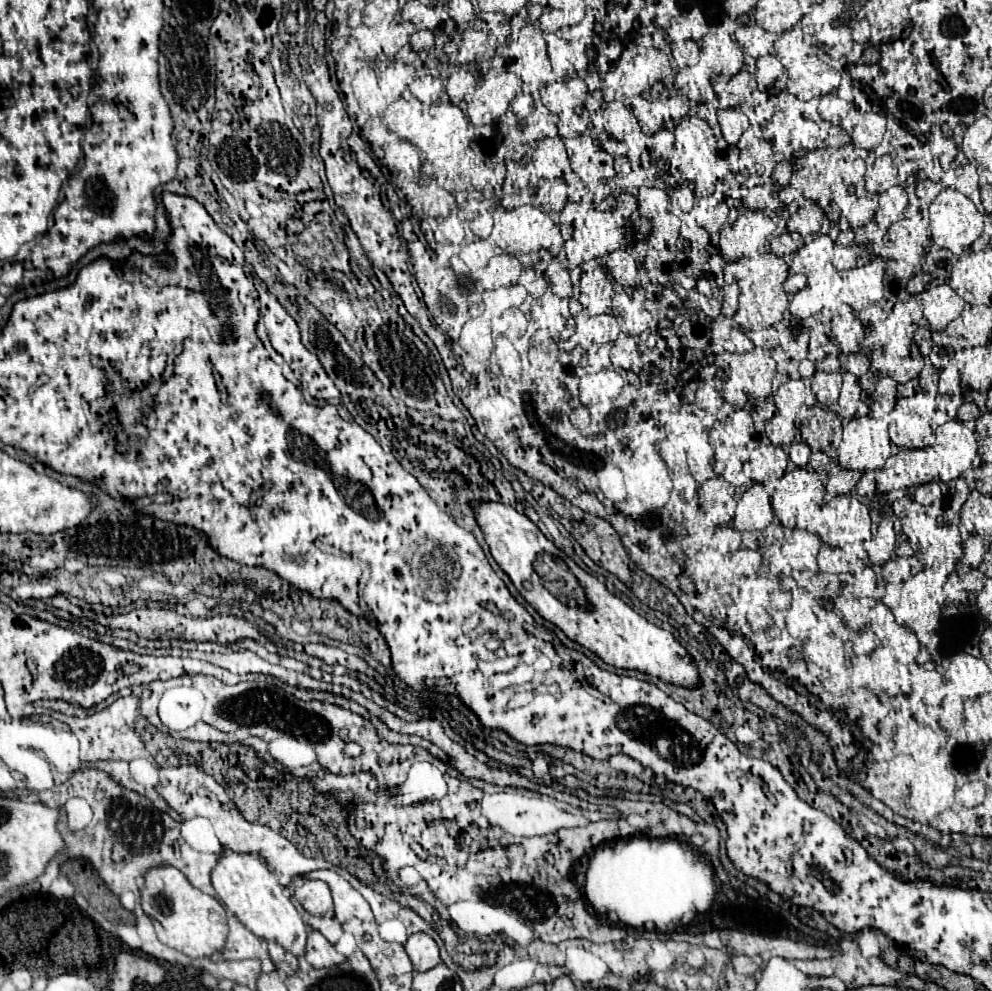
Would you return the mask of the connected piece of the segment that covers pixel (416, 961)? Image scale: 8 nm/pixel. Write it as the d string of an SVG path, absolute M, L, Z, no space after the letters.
M416 932L408 938L408 942L404 944L404 950L414 966L414 970L424 972L434 968L440 962L440 952L438 952L438 944L424 932Z

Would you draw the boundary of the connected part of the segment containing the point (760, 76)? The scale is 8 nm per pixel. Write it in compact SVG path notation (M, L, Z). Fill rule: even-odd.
M763 56L757 60L755 76L761 89L786 88L787 71L774 56Z

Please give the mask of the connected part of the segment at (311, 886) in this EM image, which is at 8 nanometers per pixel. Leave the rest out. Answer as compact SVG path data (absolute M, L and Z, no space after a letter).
M306 880L300 888L294 890L294 898L304 906L306 912L314 916L326 916L334 910L330 888L320 880Z

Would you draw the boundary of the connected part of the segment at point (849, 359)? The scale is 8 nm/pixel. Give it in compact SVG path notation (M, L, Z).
M841 354L839 356L841 361L841 366L853 374L856 373L866 373L870 366L870 360L867 356L856 354Z

